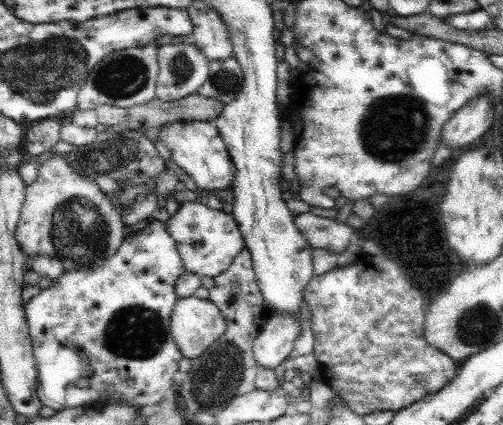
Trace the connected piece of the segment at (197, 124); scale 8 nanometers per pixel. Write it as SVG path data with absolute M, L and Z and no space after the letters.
M187 120L162 125L156 135L171 151L171 157L201 190L231 189L236 169L217 126L212 121Z

